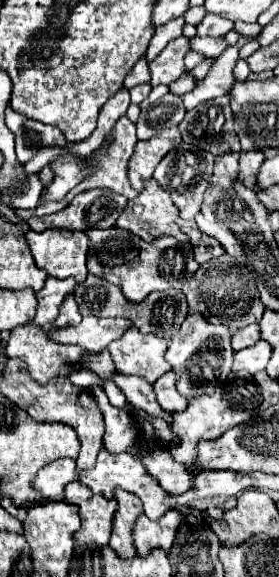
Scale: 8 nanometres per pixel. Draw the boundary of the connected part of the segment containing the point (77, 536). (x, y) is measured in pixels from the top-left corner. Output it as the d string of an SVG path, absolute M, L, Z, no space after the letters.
M74 481L66 485L64 499L78 505L82 527L74 533L74 541L86 545L106 545L112 531L116 501L94 495L88 487Z

